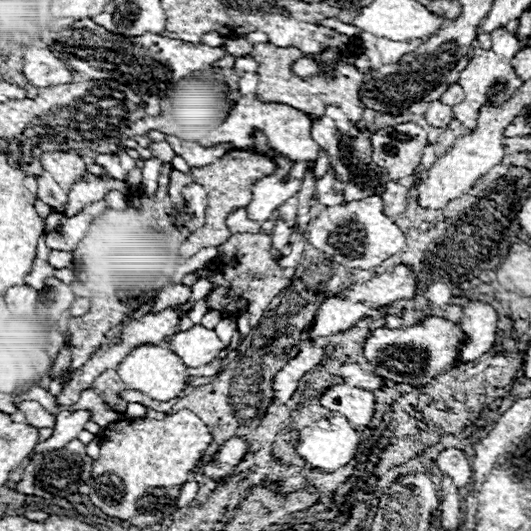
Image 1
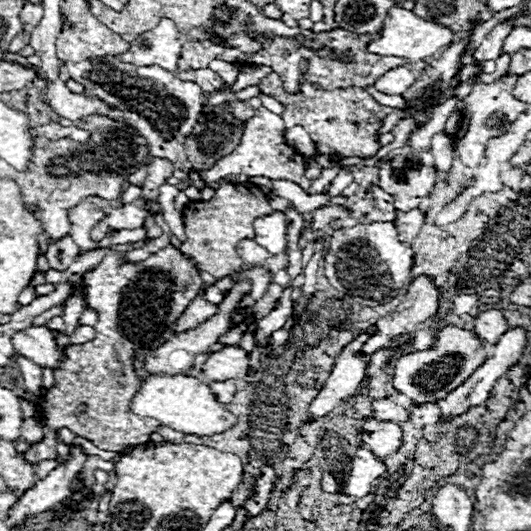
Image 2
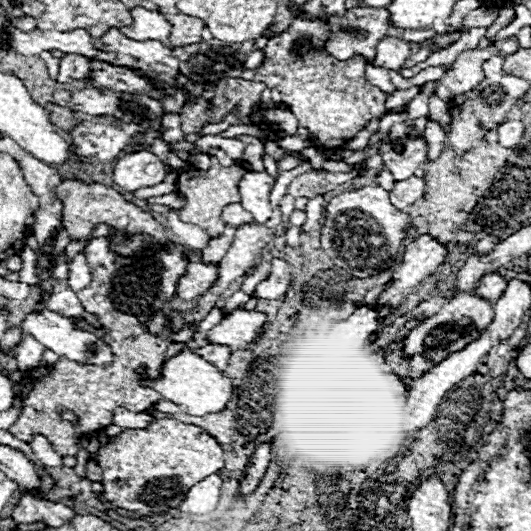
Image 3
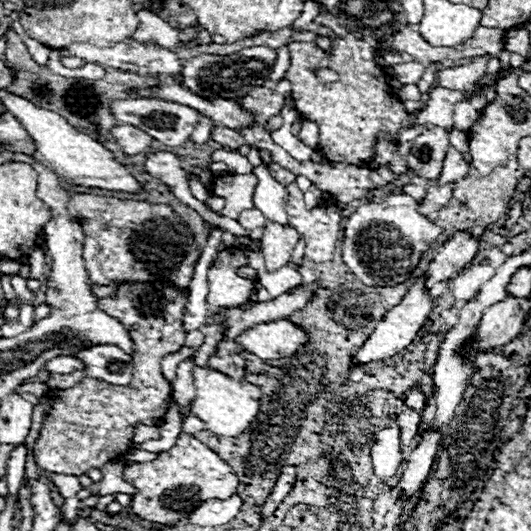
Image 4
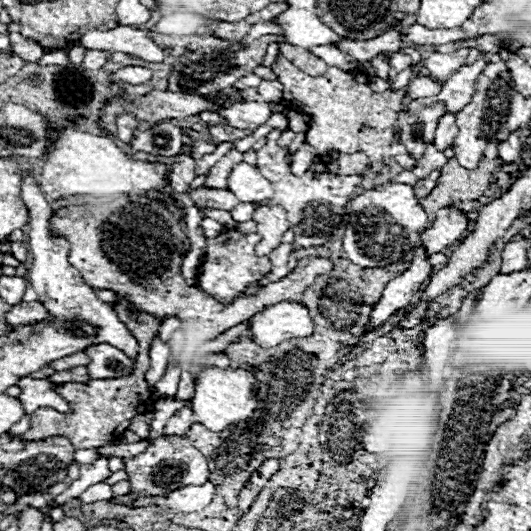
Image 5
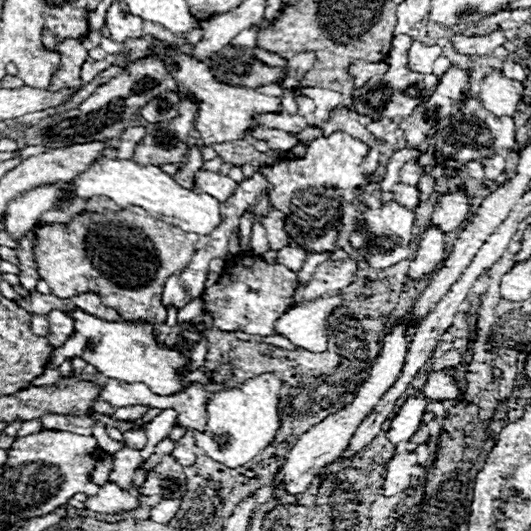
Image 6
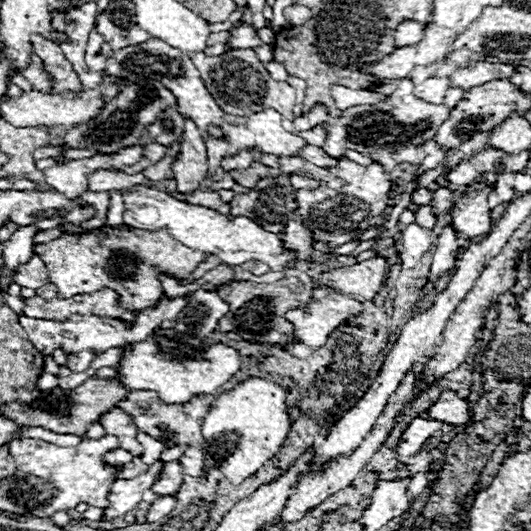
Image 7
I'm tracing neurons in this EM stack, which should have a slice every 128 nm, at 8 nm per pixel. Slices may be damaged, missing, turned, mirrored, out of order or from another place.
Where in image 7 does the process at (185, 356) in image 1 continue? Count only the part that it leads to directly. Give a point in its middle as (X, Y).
(322, 316)

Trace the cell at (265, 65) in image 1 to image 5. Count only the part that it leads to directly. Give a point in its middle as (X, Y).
(349, 117)

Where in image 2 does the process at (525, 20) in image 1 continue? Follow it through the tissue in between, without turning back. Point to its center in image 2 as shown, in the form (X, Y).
(523, 62)

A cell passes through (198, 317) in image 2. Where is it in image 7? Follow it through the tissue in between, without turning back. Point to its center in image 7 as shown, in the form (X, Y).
(258, 309)

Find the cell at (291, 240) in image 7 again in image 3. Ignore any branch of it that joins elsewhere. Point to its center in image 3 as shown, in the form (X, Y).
(251, 239)

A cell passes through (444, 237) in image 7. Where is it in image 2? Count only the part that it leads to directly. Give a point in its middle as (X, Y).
(350, 372)

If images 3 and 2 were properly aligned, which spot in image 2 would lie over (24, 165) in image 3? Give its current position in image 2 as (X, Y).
(33, 198)

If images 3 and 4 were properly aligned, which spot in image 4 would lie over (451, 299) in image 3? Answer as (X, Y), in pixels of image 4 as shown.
(467, 313)

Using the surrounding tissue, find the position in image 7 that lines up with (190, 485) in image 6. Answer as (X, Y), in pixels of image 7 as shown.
(189, 491)

